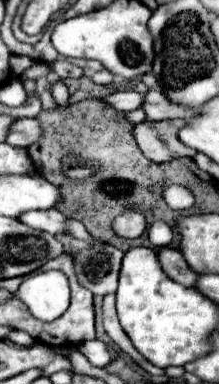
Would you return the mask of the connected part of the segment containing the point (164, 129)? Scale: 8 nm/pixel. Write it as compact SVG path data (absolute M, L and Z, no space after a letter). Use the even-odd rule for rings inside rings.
M168 119L154 123L134 125L134 139L138 141L140 151L154 163L172 161L178 157L194 157L196 151L186 147L178 137L178 129L184 125L184 119Z

